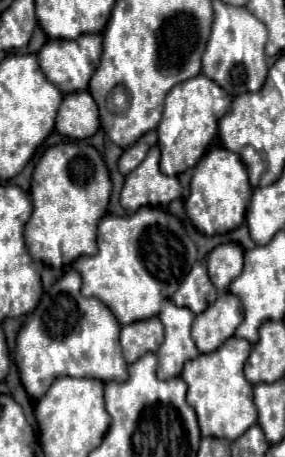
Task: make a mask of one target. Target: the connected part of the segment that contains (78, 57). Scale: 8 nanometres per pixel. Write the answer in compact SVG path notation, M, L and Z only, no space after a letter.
M81 35L75 41L65 41L65 39L53 39L43 45L39 51L39 65L47 79L59 87L61 93L71 93L71 91L87 91L89 79L95 73L95 67L99 65L99 55L101 55L101 35Z

